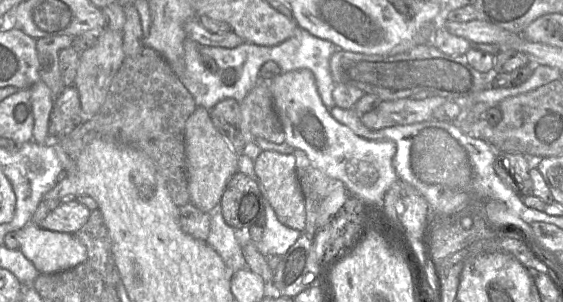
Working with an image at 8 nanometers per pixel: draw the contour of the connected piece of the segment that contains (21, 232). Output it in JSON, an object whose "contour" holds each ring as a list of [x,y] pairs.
{"contour":[[[28,223],[16,231],[16,236],[18,249],[40,273],[57,273],[87,260],[87,250],[74,234],[45,230]]]}

